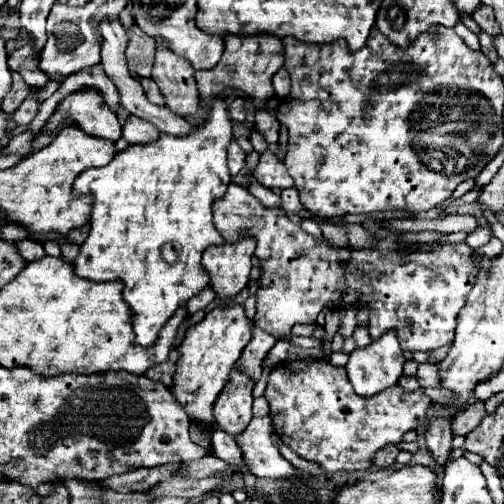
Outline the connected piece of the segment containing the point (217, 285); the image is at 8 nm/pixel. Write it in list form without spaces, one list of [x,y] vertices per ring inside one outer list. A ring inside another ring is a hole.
[[[244,236],[238,242],[208,246],[204,250],[202,264],[206,266],[210,284],[220,298],[236,296],[248,284],[254,250],[256,240],[252,236]]]

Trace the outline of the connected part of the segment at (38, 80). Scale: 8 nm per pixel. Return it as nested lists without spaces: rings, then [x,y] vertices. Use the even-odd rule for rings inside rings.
[[[28,42],[26,46],[14,50],[10,56],[8,56],[8,66],[10,70],[18,70],[22,74],[22,78],[26,80],[28,86],[32,88],[40,88],[48,82],[48,74],[40,70],[40,54],[38,50],[32,46],[32,42]]]

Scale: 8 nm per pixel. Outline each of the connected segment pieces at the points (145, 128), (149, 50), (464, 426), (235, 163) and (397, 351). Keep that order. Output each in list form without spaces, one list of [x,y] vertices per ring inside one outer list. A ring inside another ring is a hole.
[[[128,116],[124,126],[122,126],[122,138],[128,144],[142,144],[142,142],[152,142],[154,138],[158,138],[158,130],[148,122],[142,120],[138,116]]]
[[[134,26],[134,30],[128,36],[130,36],[126,48],[128,70],[136,76],[150,76],[154,64],[154,38],[146,34],[138,36],[138,26]]]
[[[477,400],[472,406],[468,406],[464,412],[460,412],[452,422],[454,428],[454,436],[464,436],[466,432],[474,430],[485,412],[485,404],[483,401]]]
[[[232,142],[230,148],[228,148],[228,168],[230,168],[230,174],[232,174],[232,176],[236,176],[236,174],[242,170],[244,158],[246,158],[244,150],[242,150],[236,142]]]
[[[388,330],[366,348],[356,348],[346,364],[348,378],[360,396],[374,396],[398,382],[406,358],[396,330]]]

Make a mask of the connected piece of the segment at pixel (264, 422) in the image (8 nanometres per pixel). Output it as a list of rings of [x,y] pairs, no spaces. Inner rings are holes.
[[[252,418],[248,428],[236,438],[244,460],[248,462],[250,474],[270,480],[284,480],[284,478],[298,478],[296,468],[282,458],[278,448],[270,442],[272,422],[270,418]]]

